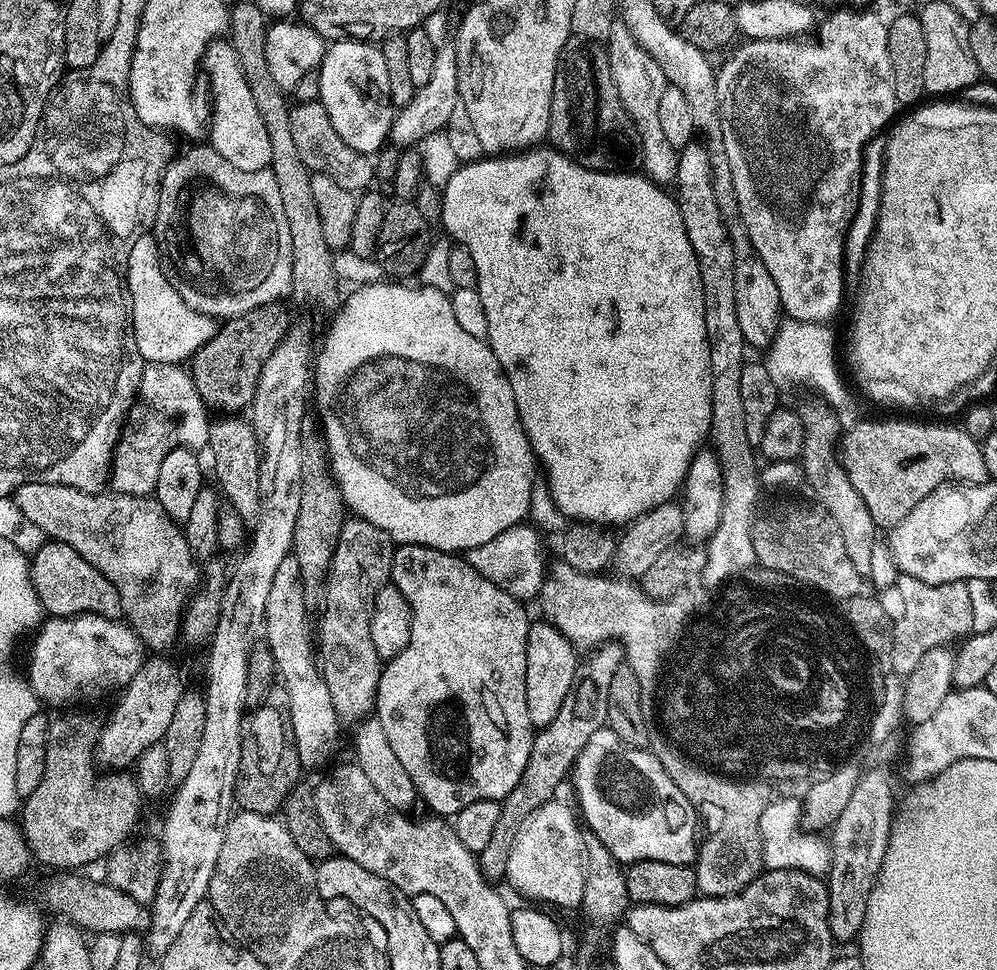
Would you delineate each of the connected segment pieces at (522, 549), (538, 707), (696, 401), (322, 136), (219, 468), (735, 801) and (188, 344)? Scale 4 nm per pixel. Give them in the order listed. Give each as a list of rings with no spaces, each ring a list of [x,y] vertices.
[[[527,523],[515,524],[510,530],[498,534],[498,538],[478,548],[471,548],[466,559],[474,570],[478,570],[478,574],[482,574],[482,578],[486,578],[486,582],[494,582],[498,590],[506,590],[506,594],[521,602],[535,601],[546,577],[544,544],[540,539],[541,533],[535,527]]]
[[[529,623],[526,634],[526,710],[536,730],[554,722],[554,714],[566,702],[566,694],[570,694],[578,675],[577,649],[553,624],[539,623]]]
[[[532,146],[527,150],[519,150],[511,154],[488,154],[479,160],[461,163],[456,172],[443,186],[441,195],[441,218],[439,222],[441,229],[445,228],[456,244],[464,244],[466,250],[474,258],[474,270],[478,270],[476,279],[476,292],[482,298],[482,306],[486,309],[486,326],[488,327],[487,343],[492,348],[494,358],[502,366],[506,378],[510,382],[510,390],[514,390],[514,406],[518,406],[518,418],[528,435],[528,441],[538,461],[539,467],[548,471],[546,483],[549,492],[552,493],[552,500],[558,506],[558,510],[564,513],[565,517],[576,522],[587,522],[601,526],[613,526],[612,524],[627,525],[636,520],[652,508],[671,501],[677,495],[678,489],[683,485],[684,475],[692,457],[705,443],[704,434],[708,434],[712,426],[712,395],[710,394],[710,350],[706,338],[706,318],[704,317],[704,295],[700,289],[700,271],[698,270],[698,258],[694,254],[694,246],[690,246],[690,238],[686,238],[686,226],[682,222],[680,207],[676,204],[676,197],[671,191],[665,190],[661,185],[656,184],[647,176],[636,170],[626,172],[595,172],[577,164],[571,156],[557,152],[551,146]]]
[[[311,100],[305,104],[296,102],[288,109],[290,114],[290,130],[298,145],[298,154],[302,154],[302,162],[314,174],[329,176],[342,186],[342,190],[350,190],[353,194],[359,194],[371,189],[374,184],[373,157],[356,152],[346,142],[338,130],[330,122],[330,114],[326,114],[326,106],[322,106],[319,100]]]
[[[224,414],[220,418],[221,420],[213,419],[208,426],[207,451],[212,452],[212,464],[216,467],[215,483],[223,499],[232,504],[238,514],[255,518],[260,512],[260,447],[256,441],[256,432],[251,423],[239,415]]]
[[[680,760],[680,778],[676,778],[676,776],[670,776],[670,778],[674,778],[674,786],[678,786],[678,790],[680,791],[680,795],[685,796],[689,802],[691,802],[692,807],[696,809],[696,815],[698,817],[699,823],[702,825],[702,839],[698,844],[698,851],[696,854],[696,859],[694,861],[694,867],[696,870],[696,891],[699,893],[701,897],[704,898],[717,898],[721,896],[737,896],[743,888],[746,886],[750,886],[750,882],[754,882],[760,876],[760,873],[765,871],[764,867],[764,855],[762,854],[762,830],[760,829],[760,823],[762,822],[762,810],[766,810],[766,806],[764,805],[764,788],[732,788],[732,784],[724,784],[724,780],[712,780],[712,776],[704,776],[704,772],[692,772],[692,768],[688,768],[688,764],[684,764],[684,760]]]
[[[151,235],[138,238],[138,242],[134,242],[134,247],[130,249],[128,297],[132,300],[134,342],[138,346],[138,354],[142,354],[142,358],[148,364],[183,365],[185,362],[191,361],[192,355],[215,334],[218,324],[213,317],[193,311],[178,294],[178,290],[172,287],[167,271],[163,267],[160,269],[160,260],[162,264],[161,245],[159,243],[156,245],[152,239]]]

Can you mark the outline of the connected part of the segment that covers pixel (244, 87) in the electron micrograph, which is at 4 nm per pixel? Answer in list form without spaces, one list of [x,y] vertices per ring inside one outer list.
[[[225,39],[213,41],[204,52],[203,71],[208,71],[208,84],[212,87],[212,140],[210,146],[226,158],[226,162],[238,166],[238,170],[262,170],[272,163],[270,137],[266,135],[266,125],[258,115],[254,94],[242,74],[238,63],[238,50]]]

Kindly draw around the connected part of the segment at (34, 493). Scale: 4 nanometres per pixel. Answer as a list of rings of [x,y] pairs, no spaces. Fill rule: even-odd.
[[[30,482],[26,486],[18,486],[14,493],[15,504],[38,530],[44,532],[49,541],[63,544],[65,549],[77,552],[85,560],[87,567],[93,572],[102,574],[118,590],[118,598],[122,602],[123,619],[129,628],[136,631],[136,637],[145,649],[156,654],[164,654],[181,635],[184,610],[188,607],[194,593],[196,583],[200,580],[198,561],[192,555],[190,546],[186,546],[183,527],[162,510],[162,506],[148,494],[134,492],[83,492],[70,486]]]

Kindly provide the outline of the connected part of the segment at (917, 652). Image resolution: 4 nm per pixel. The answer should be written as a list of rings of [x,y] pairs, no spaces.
[[[905,575],[897,579],[894,592],[900,595],[900,620],[898,616],[892,629],[892,661],[897,674],[912,672],[926,650],[951,645],[951,640],[959,641],[973,631],[972,596],[968,588],[963,580],[927,584]]]

